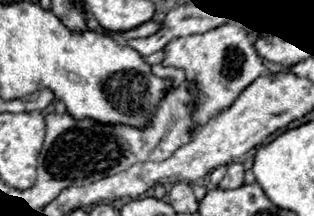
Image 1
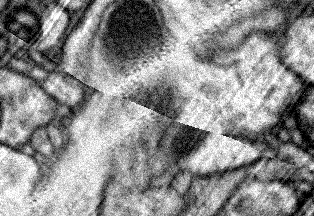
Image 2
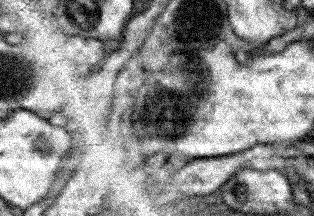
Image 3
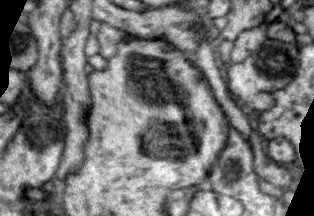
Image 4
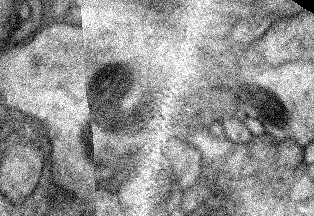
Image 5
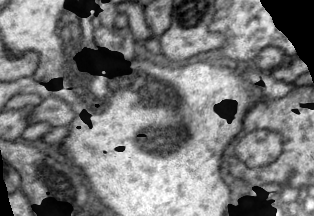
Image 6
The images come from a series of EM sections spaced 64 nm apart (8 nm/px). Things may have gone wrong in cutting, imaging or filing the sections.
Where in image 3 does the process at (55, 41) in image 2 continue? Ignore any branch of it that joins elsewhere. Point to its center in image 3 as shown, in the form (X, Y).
(114, 7)

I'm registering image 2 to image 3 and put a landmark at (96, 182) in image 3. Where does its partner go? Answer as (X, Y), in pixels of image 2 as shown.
(87, 192)

